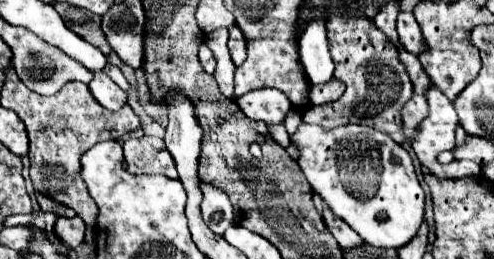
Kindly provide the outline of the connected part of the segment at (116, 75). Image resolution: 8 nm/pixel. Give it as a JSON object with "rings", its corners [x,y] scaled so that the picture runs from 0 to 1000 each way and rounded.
{"rings":[[[217,239],[217,255],[209,263],[209,278],[245,340],[245,347],[253,347],[253,355],[261,355],[265,347],[265,332],[261,332],[261,317],[257,317],[257,301],[249,293],[249,278],[237,263],[237,255],[229,255],[225,239]]]}

